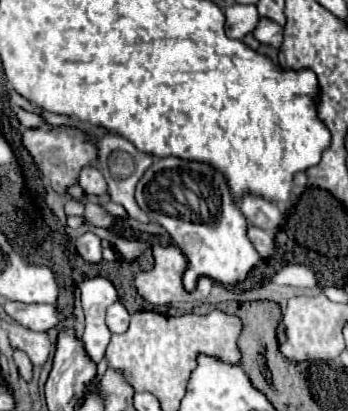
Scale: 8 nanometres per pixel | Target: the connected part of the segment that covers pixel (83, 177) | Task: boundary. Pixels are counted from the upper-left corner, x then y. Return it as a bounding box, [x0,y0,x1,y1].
[78,166,108,194]

